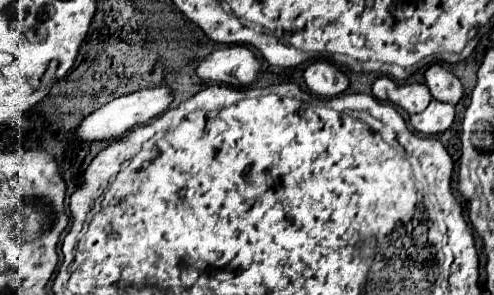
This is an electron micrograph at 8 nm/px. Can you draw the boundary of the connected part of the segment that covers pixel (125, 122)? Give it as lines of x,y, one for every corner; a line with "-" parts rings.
151,88
151,90
139,90
121,98
111,100
109,104
105,104
103,108
95,110
93,114
89,114
87,118
83,118
83,122
77,126
73,138
81,140
81,142
95,142
95,140
111,140
111,138
123,138
129,130
133,130
135,126
147,124
151,122
155,116
159,116
161,112
165,112
165,108
171,102
171,92
167,88

